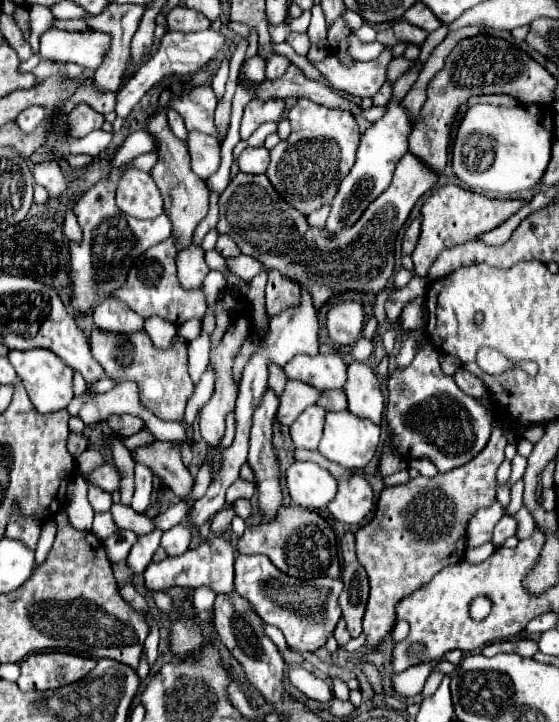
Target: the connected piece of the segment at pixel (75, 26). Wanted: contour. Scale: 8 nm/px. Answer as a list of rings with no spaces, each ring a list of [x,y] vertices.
[[[57,20],[57,22],[55,22],[55,28],[65,28],[65,30],[83,30],[83,32],[93,30],[93,28],[87,26],[87,22],[83,22],[83,20]]]

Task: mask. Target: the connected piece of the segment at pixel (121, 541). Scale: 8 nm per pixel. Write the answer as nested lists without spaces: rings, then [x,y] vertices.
[[[119,530],[119,532],[115,532],[113,536],[109,536],[109,538],[105,540],[107,558],[109,558],[111,562],[121,562],[121,560],[125,560],[127,554],[129,554],[129,550],[131,550],[131,546],[135,544],[135,540],[137,540],[137,536],[135,536],[133,532],[129,532],[129,530]]]

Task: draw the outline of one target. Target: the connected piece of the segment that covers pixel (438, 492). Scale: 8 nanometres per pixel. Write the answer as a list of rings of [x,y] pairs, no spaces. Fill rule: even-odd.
[[[495,428],[485,450],[465,466],[437,474],[437,478],[419,476],[409,480],[409,484],[383,488],[373,518],[354,533],[357,560],[365,568],[371,584],[363,618],[367,648],[377,646],[393,628],[397,600],[421,588],[445,566],[461,560],[465,554],[465,530],[473,510],[489,506],[489,502],[495,500],[495,474],[505,458],[505,446],[503,430]]]

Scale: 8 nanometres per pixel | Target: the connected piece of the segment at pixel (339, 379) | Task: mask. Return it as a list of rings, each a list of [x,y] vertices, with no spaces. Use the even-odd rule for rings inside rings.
[[[299,354],[285,364],[285,374],[289,380],[301,380],[315,386],[317,390],[343,388],[347,364],[339,354]]]

